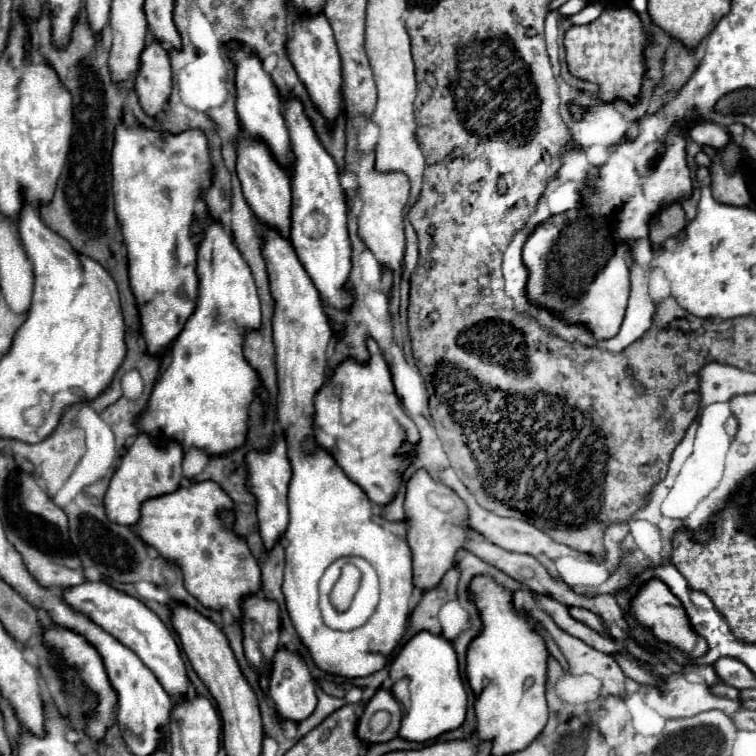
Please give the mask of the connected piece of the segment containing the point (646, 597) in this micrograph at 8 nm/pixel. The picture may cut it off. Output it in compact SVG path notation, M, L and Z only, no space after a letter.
M652 578L650 582L646 582L646 586L632 598L630 606L632 606L632 614L636 616L638 622L646 624L662 642L678 646L690 658L698 658L698 656L702 656L708 650L706 640L692 630L690 622L688 622L688 616L686 616L682 604L680 604L680 600L670 592L670 588L662 580Z

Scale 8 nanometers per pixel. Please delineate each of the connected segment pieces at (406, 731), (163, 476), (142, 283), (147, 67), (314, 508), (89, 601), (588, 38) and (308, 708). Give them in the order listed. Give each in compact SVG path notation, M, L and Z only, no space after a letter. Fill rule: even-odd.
M418 632L410 642L404 644L404 648L398 652L394 662L390 664L392 682L396 682L404 676L410 678L410 708L402 716L402 726L400 726L402 738L414 740L414 742L426 742L426 740L440 736L442 732L458 728L464 722L464 718L466 718L466 690L464 690L464 684L462 684L462 678L458 672L456 652L448 640L444 640L442 636L430 634L430 632Z
M146 434L136 436L134 444L126 450L126 454L120 460L118 470L114 472L114 476L110 480L110 486L108 486L108 492L104 498L108 518L116 524L134 526L140 520L140 508L146 500L176 492L184 478L182 476L182 458L184 458L184 452L182 452L180 444L176 444L176 442L168 442L162 448L158 448L150 440L150 436L146 436Z
M124 122L116 128L112 150L112 192L116 218L130 264L130 286L138 302L142 334L150 354L164 354L196 308L194 206L212 186L214 164L202 130L182 134L150 132Z
M152 40L142 52L142 66L136 78L136 94L142 110L156 118L172 92L172 72L168 52L160 42Z
M264 228L264 246L262 254L268 264L268 276L270 276L270 288L272 296L276 300L276 314L272 318L274 326L274 346L276 346L276 368L278 368L278 422L282 428L282 436L288 442L288 458L292 466L292 480L288 490L288 508L290 508L290 522L284 532L286 538L286 570L284 570L284 584L282 592L286 596L286 608L292 618L292 624L308 648L310 656L314 658L316 666L324 672L338 674L344 678L358 678L358 676L370 676L378 670L382 670L394 652L394 648L400 644L400 640L406 634L408 618L410 618L410 596L414 590L412 584L412 554L406 542L406 524L404 522L390 522L374 512L372 502L364 494L360 486L356 486L332 460L330 452L324 452L324 448L316 448L312 444L312 412L314 412L314 398L320 390L320 384L326 380L326 346L332 338L332 330L328 324L328 318L324 314L320 294L314 288L310 276L306 274L304 266L300 264L290 240L282 238L276 230ZM342 556L360 556L366 558L380 576L380 602L372 614L372 618L366 622L366 626L354 630L354 632L338 632L328 628L322 622L320 608L318 608L318 580L322 578L324 570Z
M84 582L80 586L64 590L64 600L72 608L76 608L78 612L82 612L90 620L94 620L100 628L104 628L108 634L112 634L116 640L120 640L124 646L128 646L132 652L136 652L138 658L156 674L156 678L160 680L160 684L172 698L180 698L188 692L186 668L180 658L178 644L172 638L172 632L138 598L118 592L104 582Z
M608 4L608 8L604 8L598 20L586 26L572 26L564 38L566 62L570 72L576 78L596 82L600 86L598 96L602 100L624 98L628 102L636 102L636 96L640 92L644 76L644 44L646 34L642 22L638 14L632 12L626 4Z
M278 650L272 660L270 696L280 716L300 722L316 708L316 692L310 670L300 654Z

